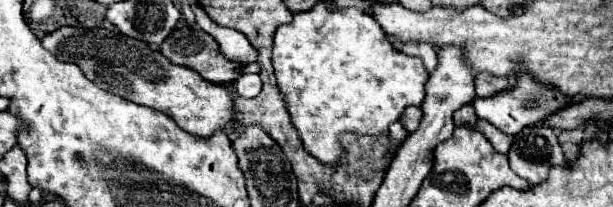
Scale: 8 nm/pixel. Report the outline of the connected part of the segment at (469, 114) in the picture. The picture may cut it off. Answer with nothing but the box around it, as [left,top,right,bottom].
[453,104,477,126]

